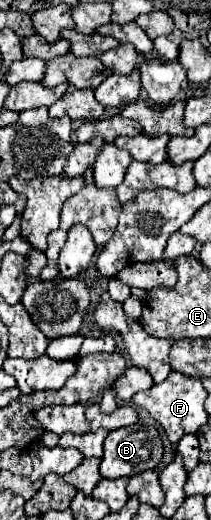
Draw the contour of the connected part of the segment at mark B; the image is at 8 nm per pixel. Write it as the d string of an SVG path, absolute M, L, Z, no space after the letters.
M133 424L127 428L119 428L109 432L109 436L105 438L105 454L101 458L101 476L103 478L121 478L121 476L135 476L141 474L145 470L151 470L159 464L163 456L163 442L161 436L157 432L157 428L153 426L145 426L145 424Z

